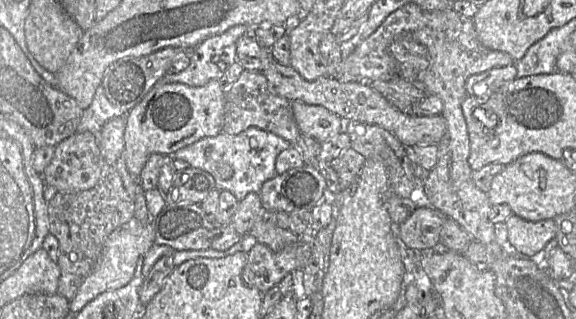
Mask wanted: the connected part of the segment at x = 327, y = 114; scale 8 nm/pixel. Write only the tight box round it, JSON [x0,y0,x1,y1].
[291,101,344,144]

